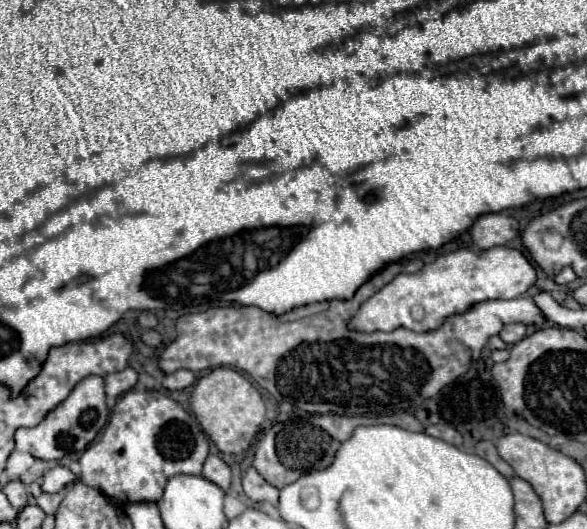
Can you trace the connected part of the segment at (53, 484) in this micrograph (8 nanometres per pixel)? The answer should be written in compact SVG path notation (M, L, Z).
M55 466L45 474L45 480L41 484L43 490L53 490L53 494L57 494L59 490L63 490L69 484L75 484L79 478L65 466Z

